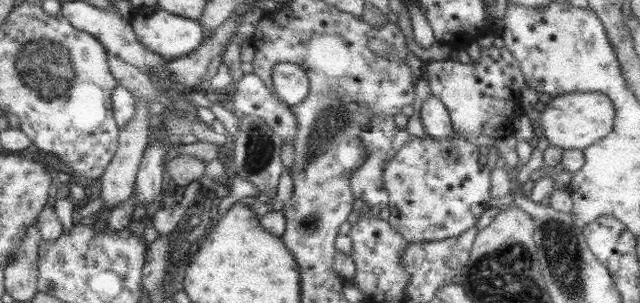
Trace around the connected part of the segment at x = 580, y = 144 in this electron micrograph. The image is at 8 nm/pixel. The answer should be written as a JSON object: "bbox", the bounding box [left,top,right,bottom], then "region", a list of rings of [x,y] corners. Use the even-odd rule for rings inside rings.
{"bbox":[539,92,614,149],"region":[[[579,92],[551,97],[543,104],[543,112],[539,113],[540,131],[544,133],[549,145],[563,149],[584,149],[595,144],[611,132],[614,124],[613,103],[600,92]]]}

